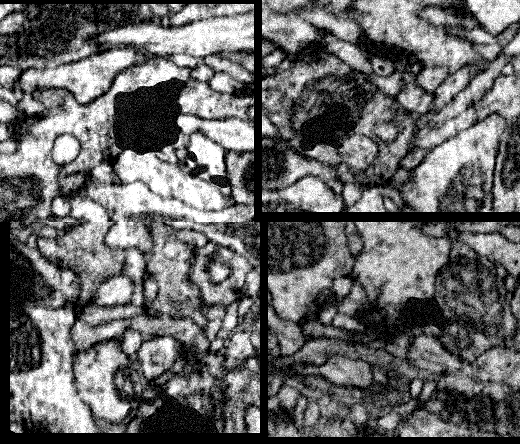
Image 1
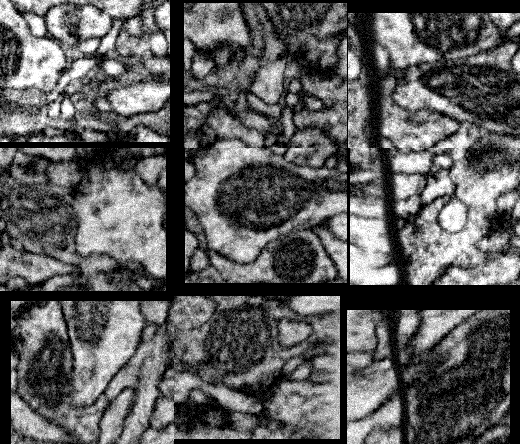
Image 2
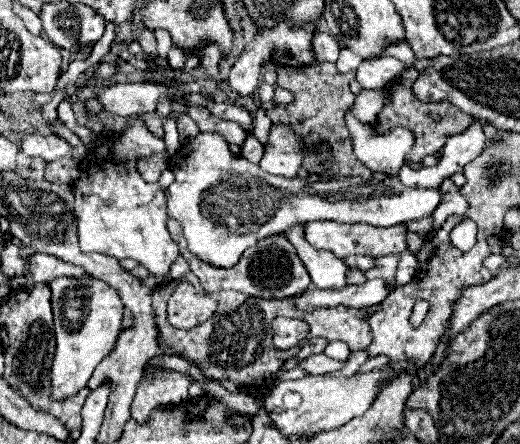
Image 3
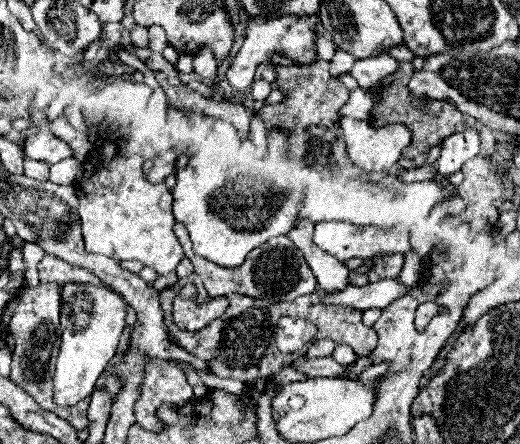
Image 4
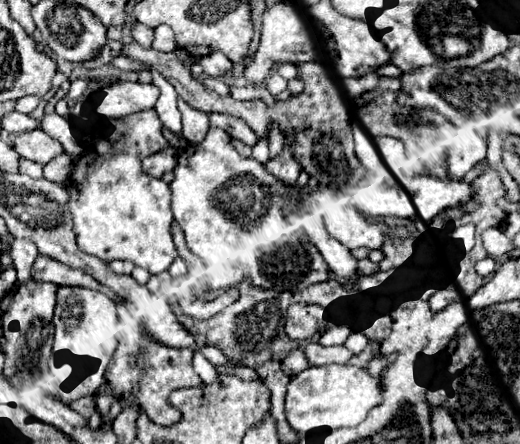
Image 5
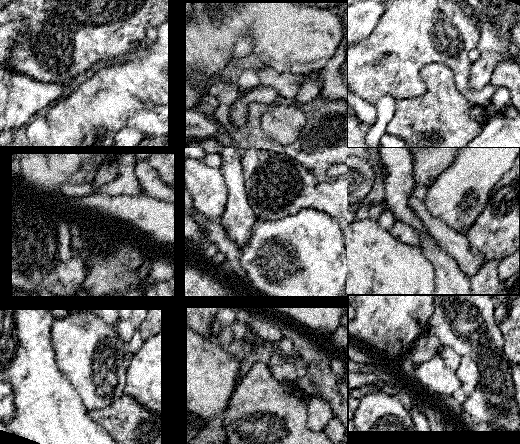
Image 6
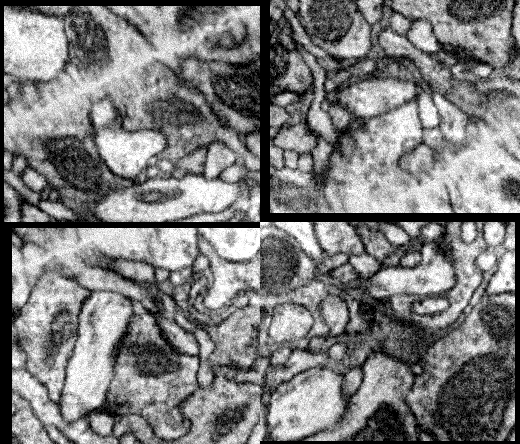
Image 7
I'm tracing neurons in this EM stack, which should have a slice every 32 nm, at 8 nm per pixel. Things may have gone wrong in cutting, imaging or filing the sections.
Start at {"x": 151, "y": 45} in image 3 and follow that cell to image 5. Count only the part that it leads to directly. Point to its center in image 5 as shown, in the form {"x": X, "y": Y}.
{"x": 144, "y": 36}

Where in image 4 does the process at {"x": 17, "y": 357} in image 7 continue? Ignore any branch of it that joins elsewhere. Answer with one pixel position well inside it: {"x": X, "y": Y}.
{"x": 3, "y": 361}

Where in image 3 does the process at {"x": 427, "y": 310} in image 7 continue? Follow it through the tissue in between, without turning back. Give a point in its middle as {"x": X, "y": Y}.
{"x": 420, "y": 311}

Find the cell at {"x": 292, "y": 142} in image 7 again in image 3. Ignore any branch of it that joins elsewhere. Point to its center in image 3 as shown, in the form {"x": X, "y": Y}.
{"x": 48, "y": 148}

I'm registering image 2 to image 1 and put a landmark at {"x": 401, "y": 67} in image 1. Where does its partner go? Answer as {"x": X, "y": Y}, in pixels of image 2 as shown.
{"x": 178, "y": 405}

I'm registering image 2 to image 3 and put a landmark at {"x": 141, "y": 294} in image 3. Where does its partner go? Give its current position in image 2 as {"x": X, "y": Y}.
{"x": 159, "y": 305}

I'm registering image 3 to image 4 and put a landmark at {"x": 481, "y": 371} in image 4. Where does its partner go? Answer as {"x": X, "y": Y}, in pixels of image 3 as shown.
{"x": 476, "y": 369}

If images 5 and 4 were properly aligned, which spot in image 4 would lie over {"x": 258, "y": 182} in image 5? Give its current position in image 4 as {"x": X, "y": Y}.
{"x": 259, "y": 185}

